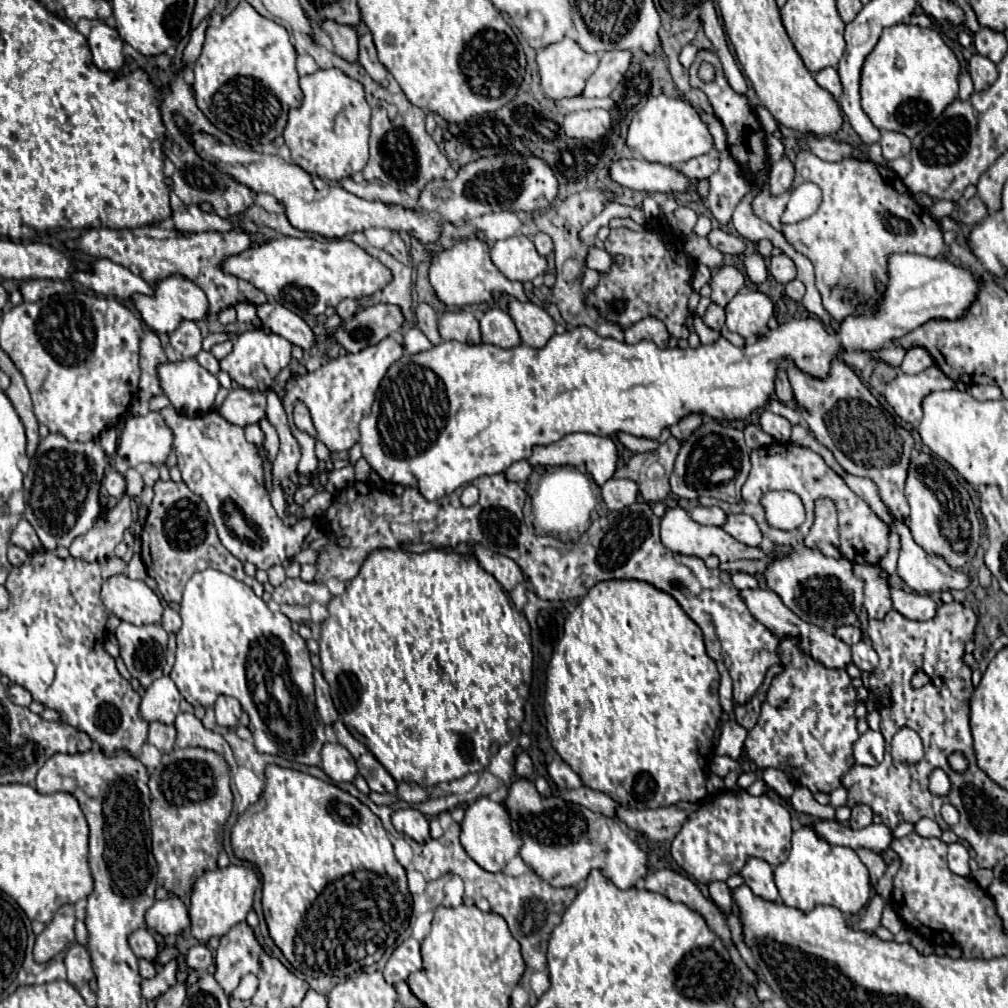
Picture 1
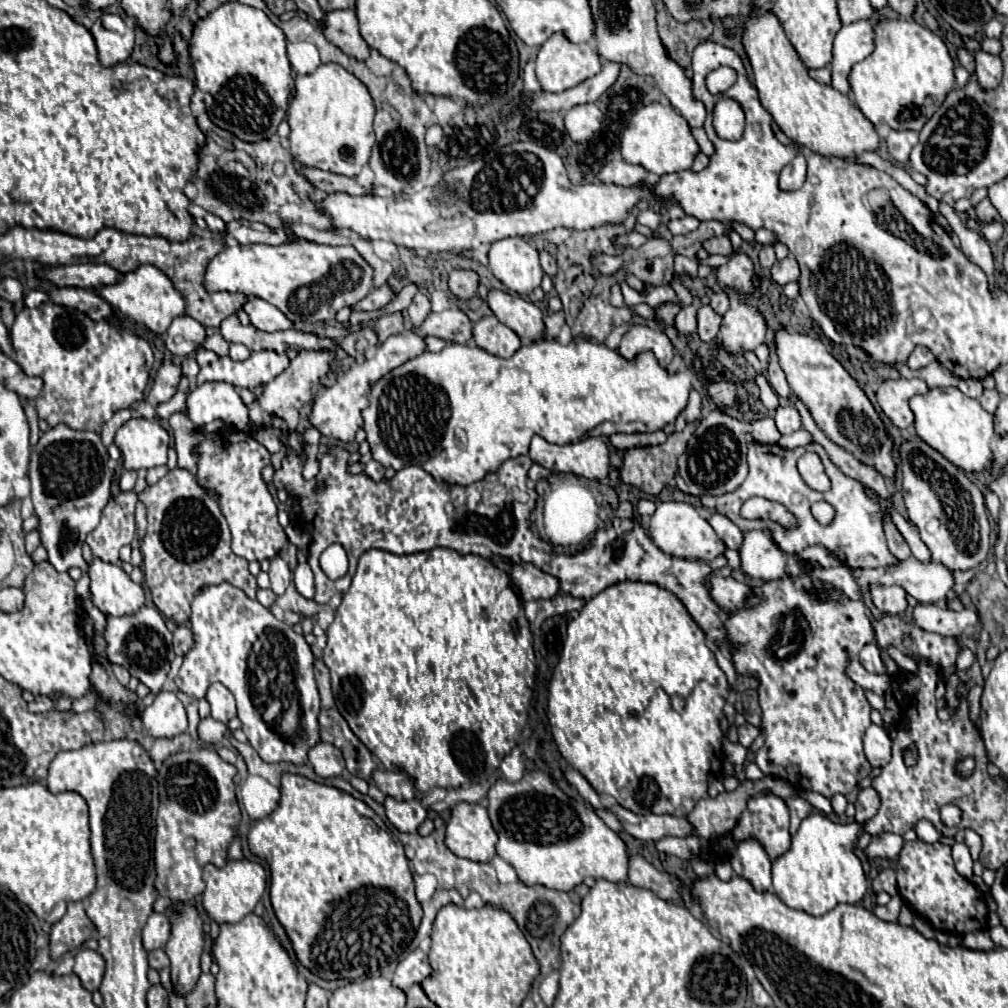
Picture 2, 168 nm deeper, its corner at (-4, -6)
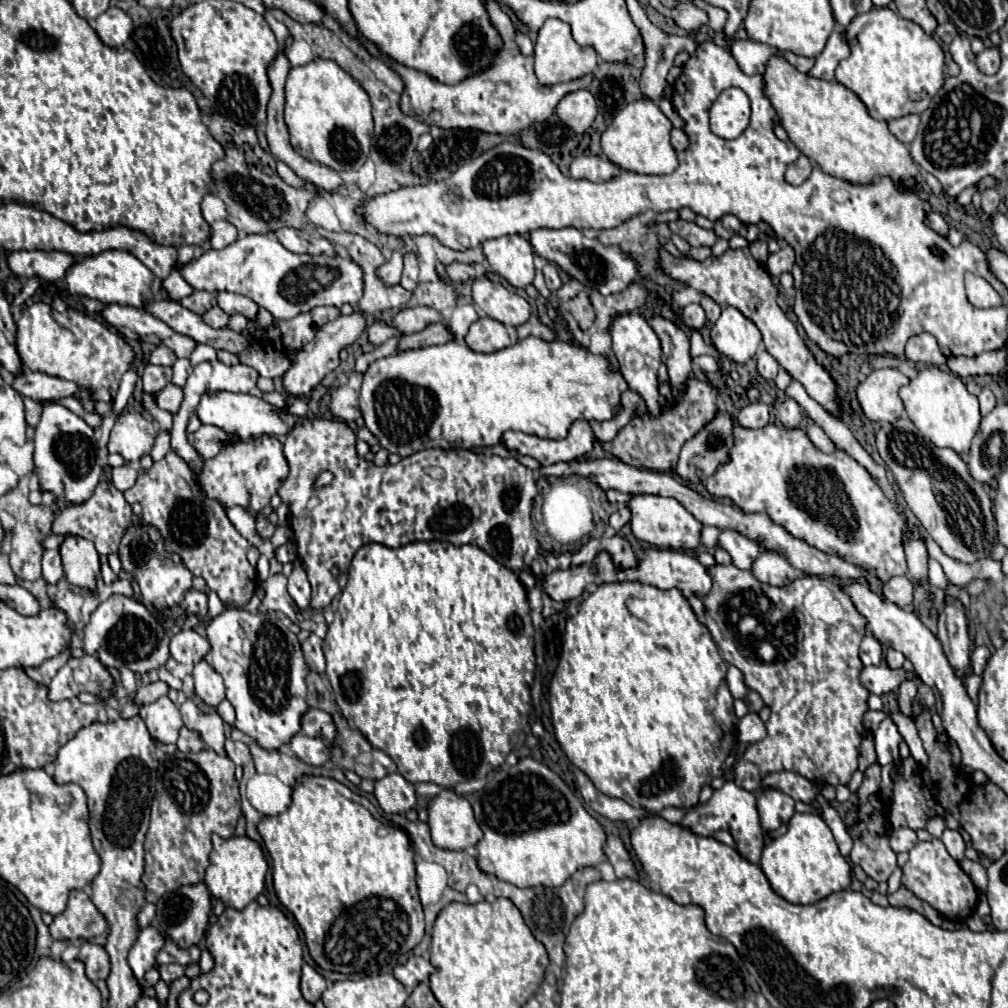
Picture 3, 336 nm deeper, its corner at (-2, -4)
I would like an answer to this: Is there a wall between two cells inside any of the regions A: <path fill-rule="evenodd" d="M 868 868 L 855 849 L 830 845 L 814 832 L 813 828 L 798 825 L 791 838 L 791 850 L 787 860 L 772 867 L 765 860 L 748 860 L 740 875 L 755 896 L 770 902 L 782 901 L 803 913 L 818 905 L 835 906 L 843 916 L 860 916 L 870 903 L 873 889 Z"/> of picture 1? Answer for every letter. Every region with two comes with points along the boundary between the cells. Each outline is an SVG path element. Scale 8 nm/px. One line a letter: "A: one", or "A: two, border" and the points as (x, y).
A: two, border (773, 867), (773, 879), (781, 900)

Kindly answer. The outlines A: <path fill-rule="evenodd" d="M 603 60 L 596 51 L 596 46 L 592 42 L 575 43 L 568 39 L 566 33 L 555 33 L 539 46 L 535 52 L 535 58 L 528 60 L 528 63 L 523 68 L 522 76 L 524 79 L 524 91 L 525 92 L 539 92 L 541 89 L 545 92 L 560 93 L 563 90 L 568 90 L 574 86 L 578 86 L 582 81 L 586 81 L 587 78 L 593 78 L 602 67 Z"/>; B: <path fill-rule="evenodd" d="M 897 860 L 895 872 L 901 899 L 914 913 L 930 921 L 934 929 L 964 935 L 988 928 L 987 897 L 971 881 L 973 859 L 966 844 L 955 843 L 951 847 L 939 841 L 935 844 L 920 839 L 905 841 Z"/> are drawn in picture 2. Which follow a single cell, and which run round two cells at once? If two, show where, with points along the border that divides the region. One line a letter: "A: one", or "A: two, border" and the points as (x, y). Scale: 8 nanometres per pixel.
A: two, border (534, 59), (534, 73), (541, 88)
B: two, border (951, 847), (950, 854), (955, 869), (962, 876), (970, 880)

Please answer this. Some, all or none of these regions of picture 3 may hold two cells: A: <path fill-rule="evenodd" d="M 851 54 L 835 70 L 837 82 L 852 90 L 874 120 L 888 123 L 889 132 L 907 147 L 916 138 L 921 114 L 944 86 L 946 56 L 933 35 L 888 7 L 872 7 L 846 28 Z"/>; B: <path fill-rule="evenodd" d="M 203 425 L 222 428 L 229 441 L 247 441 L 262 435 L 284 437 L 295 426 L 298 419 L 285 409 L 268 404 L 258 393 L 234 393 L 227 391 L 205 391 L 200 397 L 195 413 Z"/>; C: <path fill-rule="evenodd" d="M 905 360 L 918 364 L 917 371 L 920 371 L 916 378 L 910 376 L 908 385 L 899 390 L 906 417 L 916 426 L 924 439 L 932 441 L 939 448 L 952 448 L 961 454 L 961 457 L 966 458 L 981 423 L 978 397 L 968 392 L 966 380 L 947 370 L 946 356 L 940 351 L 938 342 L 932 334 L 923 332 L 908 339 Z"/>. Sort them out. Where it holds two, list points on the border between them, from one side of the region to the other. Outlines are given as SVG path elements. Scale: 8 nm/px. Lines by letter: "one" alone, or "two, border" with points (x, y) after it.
A: two, border (920, 117), (916, 114), (909, 114), (899, 118), (892, 118), (887, 122)
B: one
C: two, border (918, 368), (921, 366), (936, 366), (946, 370)

